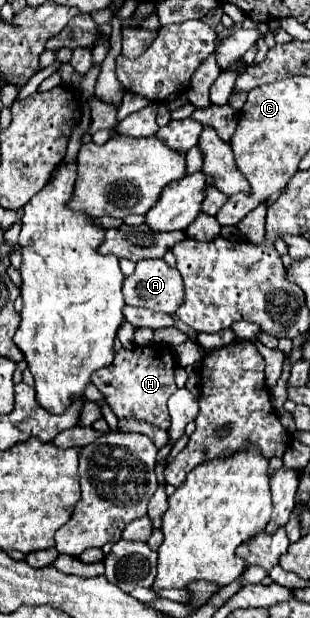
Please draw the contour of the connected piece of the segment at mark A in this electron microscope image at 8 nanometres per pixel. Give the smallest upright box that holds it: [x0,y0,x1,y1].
[124,258,184,314]

